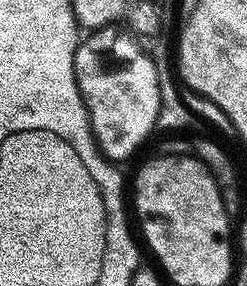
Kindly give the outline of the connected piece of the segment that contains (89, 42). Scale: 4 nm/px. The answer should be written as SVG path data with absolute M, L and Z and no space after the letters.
M106 25L104 29L88 32L80 40L75 52L75 78L91 117L91 130L99 145L99 152L112 163L120 163L131 157L147 141L151 132L156 132L159 109L159 89L157 61L141 48L130 33L122 33L115 25Z

